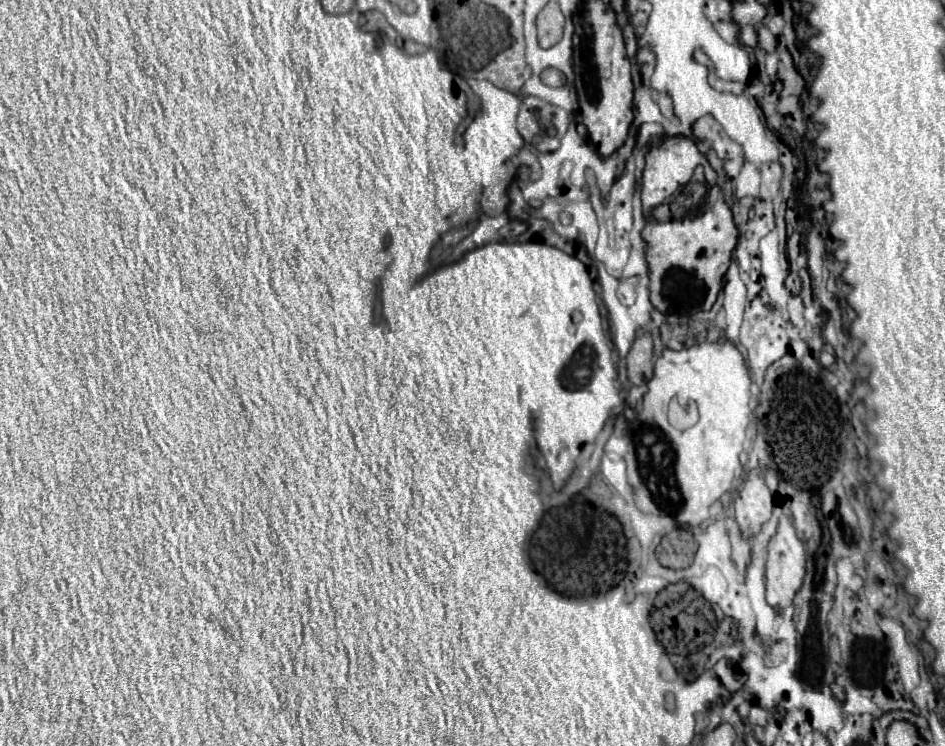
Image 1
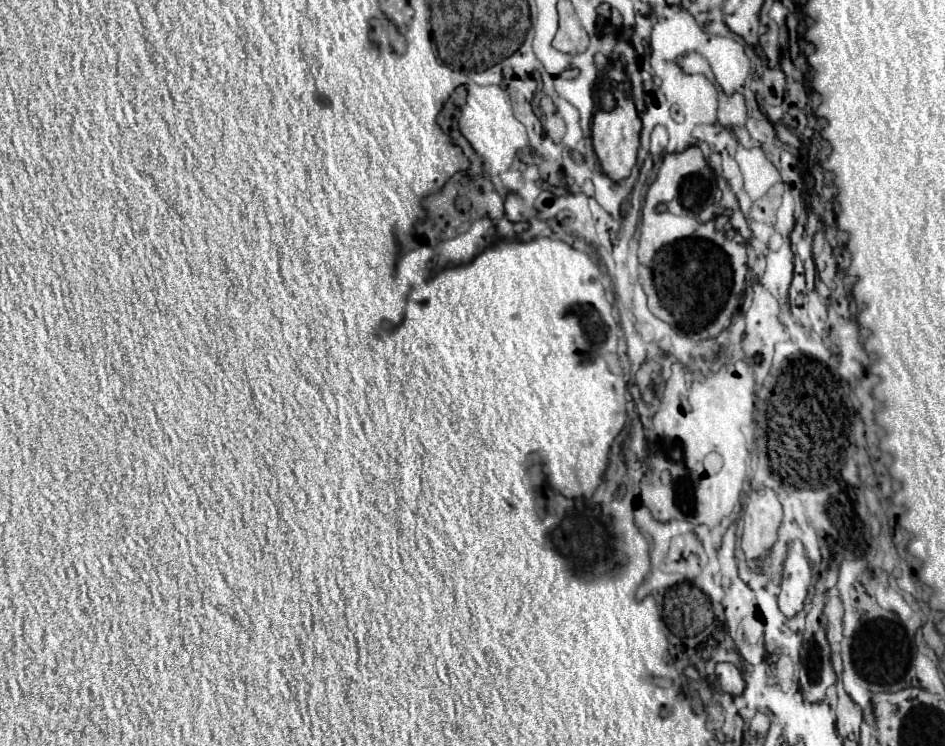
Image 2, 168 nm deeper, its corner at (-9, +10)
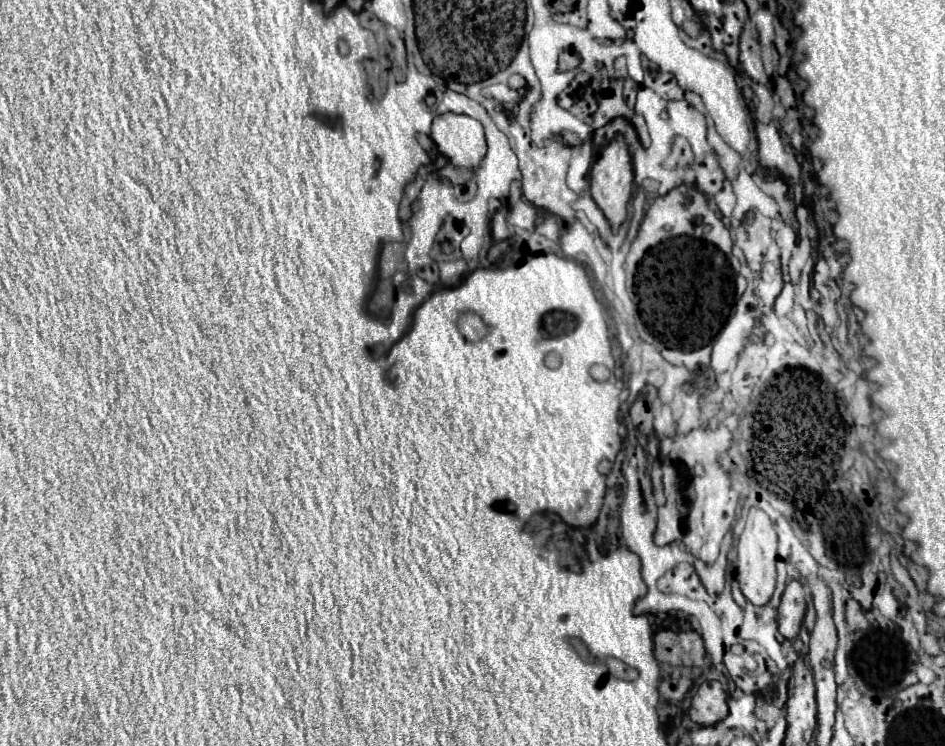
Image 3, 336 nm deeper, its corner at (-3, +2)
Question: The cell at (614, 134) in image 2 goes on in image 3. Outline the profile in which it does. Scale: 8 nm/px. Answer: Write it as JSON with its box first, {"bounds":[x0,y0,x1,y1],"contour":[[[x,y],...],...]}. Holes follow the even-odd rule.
{"bounds":[590,135,632,231],"contour":[[[614,135],[610,143],[602,147],[600,157],[594,161],[590,171],[590,189],[596,205],[604,211],[606,219],[612,223],[612,231],[618,231],[620,223],[626,219],[626,203],[632,195],[632,157],[622,135]]]}

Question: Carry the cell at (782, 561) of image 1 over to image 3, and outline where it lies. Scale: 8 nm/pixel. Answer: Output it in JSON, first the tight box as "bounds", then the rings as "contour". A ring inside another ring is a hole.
{"bounds":[778,579,806,639],"contour":[[[794,579],[786,585],[778,607],[778,631],[786,639],[794,639],[798,635],[804,611],[806,611],[806,593],[802,583]]]}

